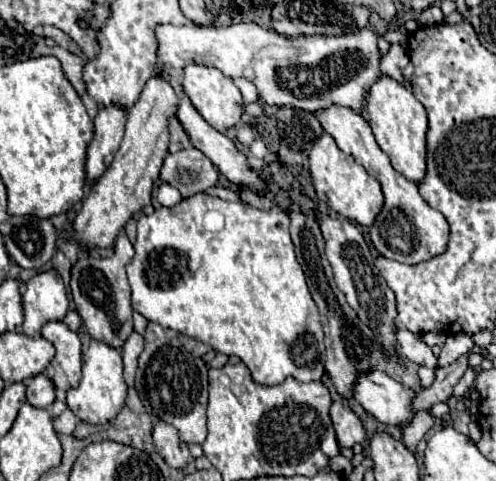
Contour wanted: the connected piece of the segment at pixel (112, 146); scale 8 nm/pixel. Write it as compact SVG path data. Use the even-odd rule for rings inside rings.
M105 107L95 117L95 137L87 149L87 179L97 183L105 169L111 165L115 151L119 149L123 129L127 121L127 111L121 107Z

